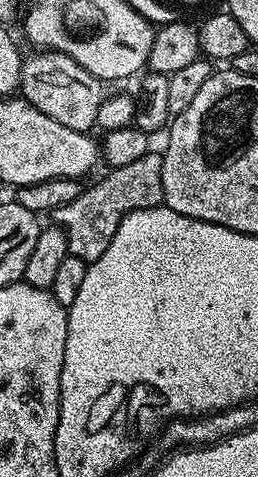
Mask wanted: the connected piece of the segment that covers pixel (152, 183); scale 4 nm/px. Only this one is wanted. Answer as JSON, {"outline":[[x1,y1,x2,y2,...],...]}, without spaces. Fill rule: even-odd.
{"outline":[[161,153,145,154,132,164,116,166,105,172,107,174,99,182,94,182,91,186,87,185,80,192,80,196,76,196,76,200,64,204,64,208,56,208,52,215,53,225,59,226,68,240,68,254,88,264,104,256,124,216,128,216,134,210,163,205,164,180]]}

